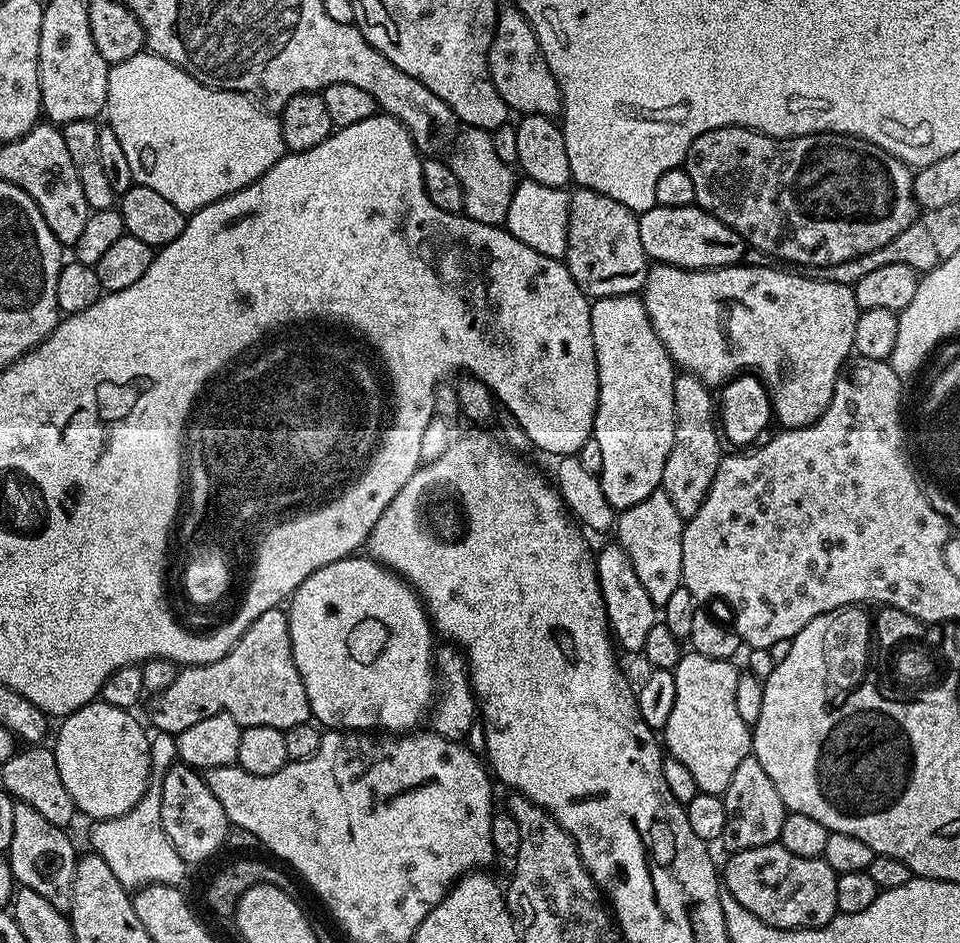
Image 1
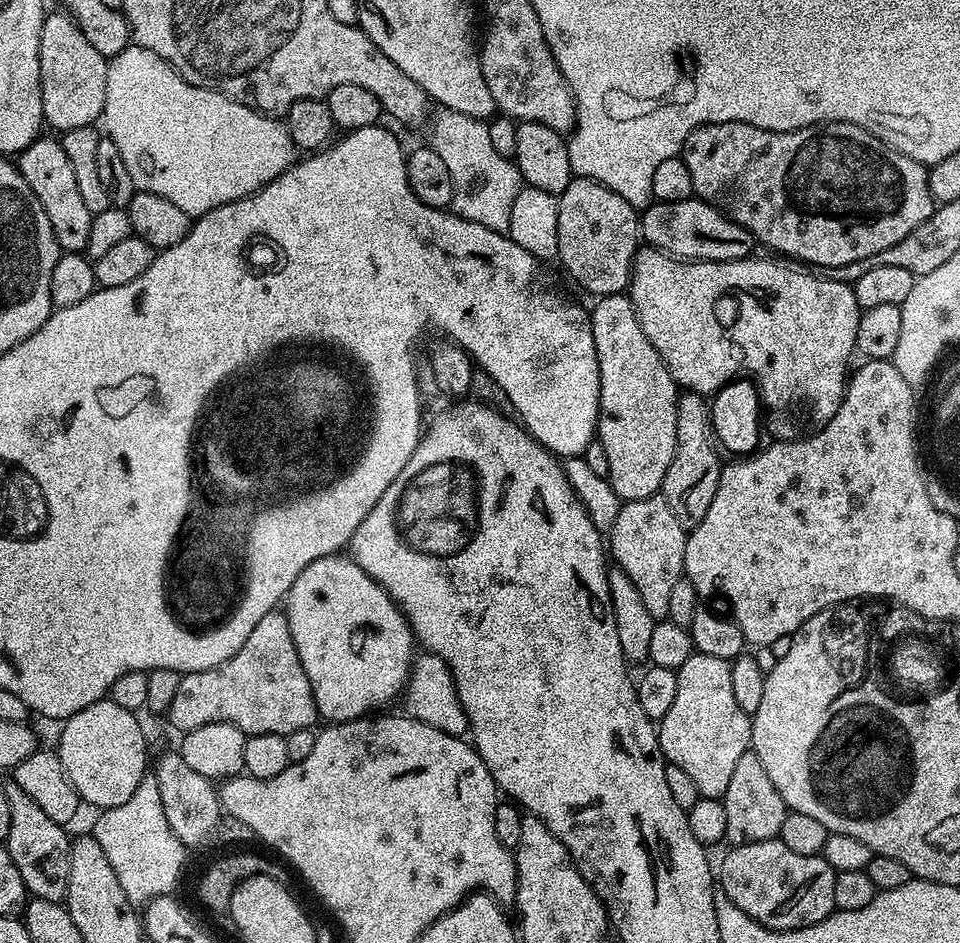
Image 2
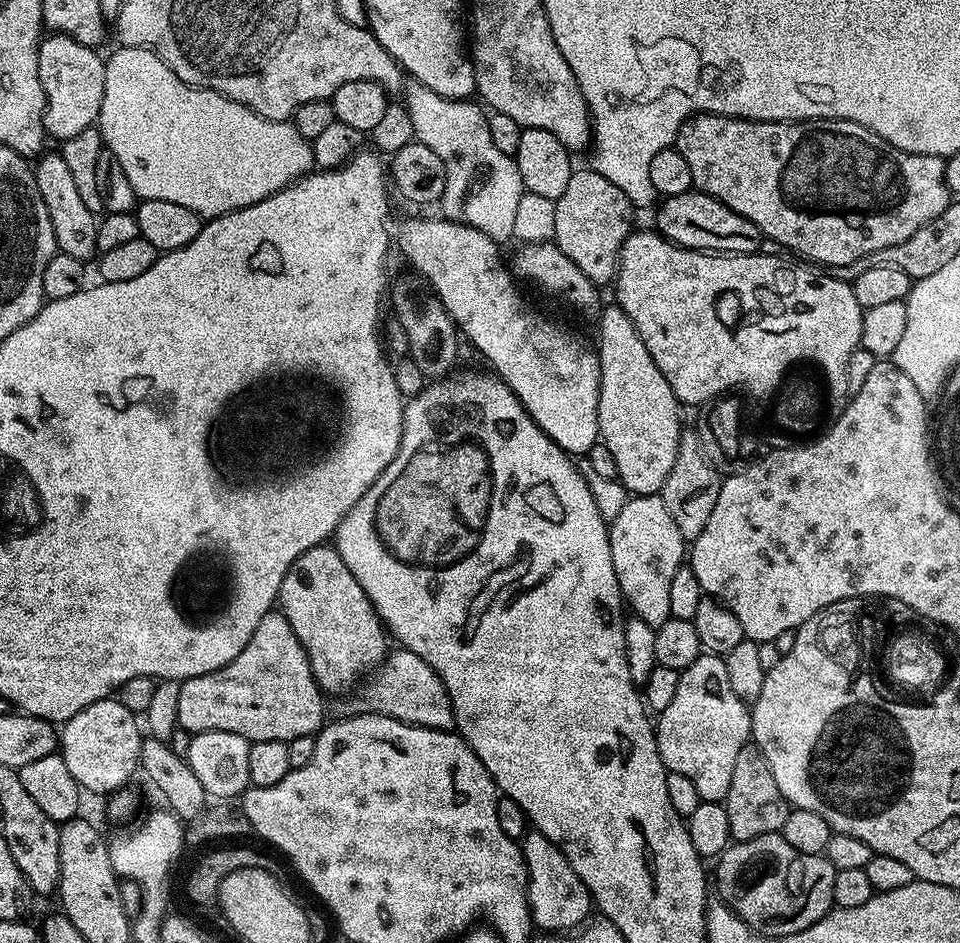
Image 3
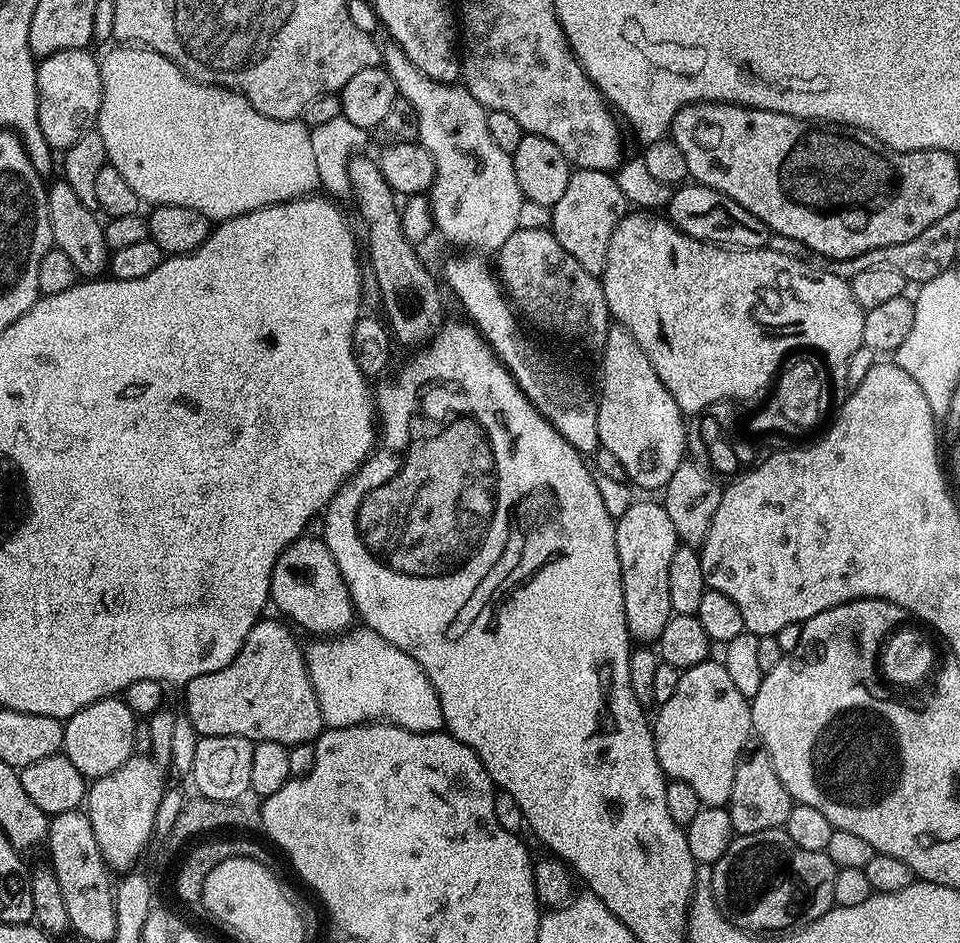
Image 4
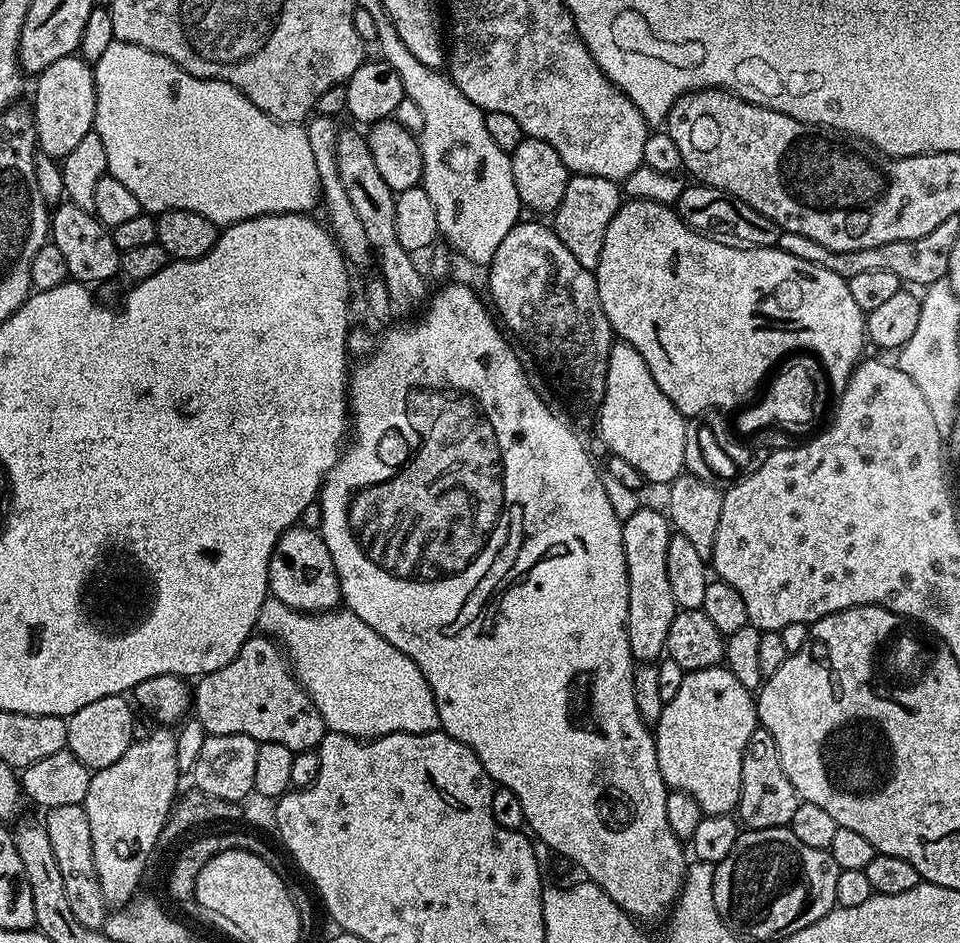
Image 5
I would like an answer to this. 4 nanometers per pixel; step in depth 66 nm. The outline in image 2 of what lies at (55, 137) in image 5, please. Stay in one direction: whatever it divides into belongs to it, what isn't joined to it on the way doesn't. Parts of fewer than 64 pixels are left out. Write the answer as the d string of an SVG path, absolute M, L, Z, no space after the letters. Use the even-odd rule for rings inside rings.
M49 11L40 39L40 89L45 125L63 134L78 126L93 126L104 115L108 60L90 42L67 11Z

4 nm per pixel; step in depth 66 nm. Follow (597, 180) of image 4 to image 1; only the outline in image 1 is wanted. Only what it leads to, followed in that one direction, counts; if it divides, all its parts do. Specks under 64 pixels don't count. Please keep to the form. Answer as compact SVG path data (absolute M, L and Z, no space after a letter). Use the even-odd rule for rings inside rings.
M577 187L568 198L568 233L566 234L566 254L564 263L567 264L574 282L589 298L601 296L630 296L643 289L650 261L642 246L642 234L638 234L638 216L622 202L614 202L614 198L606 198L606 194L598 194L589 188Z

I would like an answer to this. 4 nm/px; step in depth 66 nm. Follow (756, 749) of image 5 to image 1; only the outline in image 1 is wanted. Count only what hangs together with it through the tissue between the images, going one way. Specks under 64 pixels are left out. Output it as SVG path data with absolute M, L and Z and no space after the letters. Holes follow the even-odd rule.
M749 754L746 758L742 758L742 763L736 767L730 778L730 786L726 786L722 795L726 806L726 830L722 844L728 847L729 853L750 850L779 841L786 809L774 782L770 782L770 774L762 770L762 762L758 762L756 756Z

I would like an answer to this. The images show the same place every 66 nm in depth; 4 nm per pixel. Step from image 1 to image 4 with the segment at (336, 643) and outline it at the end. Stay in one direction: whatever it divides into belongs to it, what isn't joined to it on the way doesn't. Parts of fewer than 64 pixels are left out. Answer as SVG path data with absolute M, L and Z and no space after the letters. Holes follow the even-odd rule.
M312 535L299 536L276 559L270 582L270 600L281 612L277 613L291 621L297 629L305 628L316 638L328 638L353 627L354 609L350 590L338 570L338 562L334 562L334 554L330 554L319 535Z

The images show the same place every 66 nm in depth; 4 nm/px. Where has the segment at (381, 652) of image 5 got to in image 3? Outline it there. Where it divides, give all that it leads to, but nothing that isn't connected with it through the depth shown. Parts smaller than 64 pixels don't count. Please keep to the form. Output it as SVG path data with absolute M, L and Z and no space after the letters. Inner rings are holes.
M401 647L389 651L384 663L359 685L352 698L353 713L380 712L383 716L393 716L395 720L407 724L437 728L443 732L449 731L456 723L442 678L438 678L438 674L434 674L434 670L430 670L418 654Z

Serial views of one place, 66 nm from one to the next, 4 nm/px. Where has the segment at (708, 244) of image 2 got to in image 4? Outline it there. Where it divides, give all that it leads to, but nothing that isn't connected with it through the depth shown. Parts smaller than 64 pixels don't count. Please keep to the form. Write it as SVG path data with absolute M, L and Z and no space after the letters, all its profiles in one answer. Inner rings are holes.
M685 182L673 191L666 205L666 216L679 232L690 238L729 248L762 248L770 235L766 222L750 214L746 206L738 206L738 202L726 198L726 194L695 182Z

